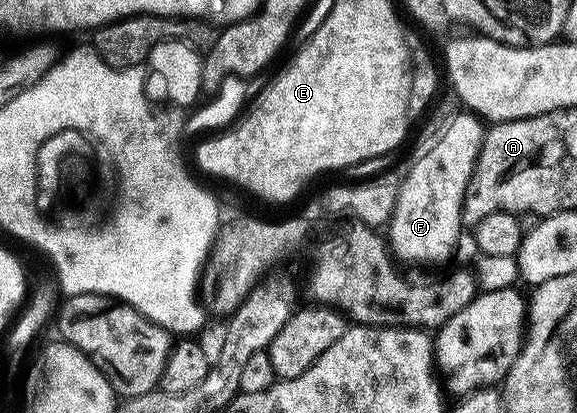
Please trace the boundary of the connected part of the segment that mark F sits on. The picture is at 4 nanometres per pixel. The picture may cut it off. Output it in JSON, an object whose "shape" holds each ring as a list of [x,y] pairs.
{"shape":[[[463,109],[451,129],[423,157],[412,160],[413,168],[401,179],[401,188],[395,201],[393,216],[387,224],[387,246],[394,260],[405,263],[445,263],[453,255],[457,242],[461,239],[463,224],[461,206],[465,200],[465,190],[471,181],[473,167],[481,152],[481,143],[485,139],[486,128],[476,114]]]}

